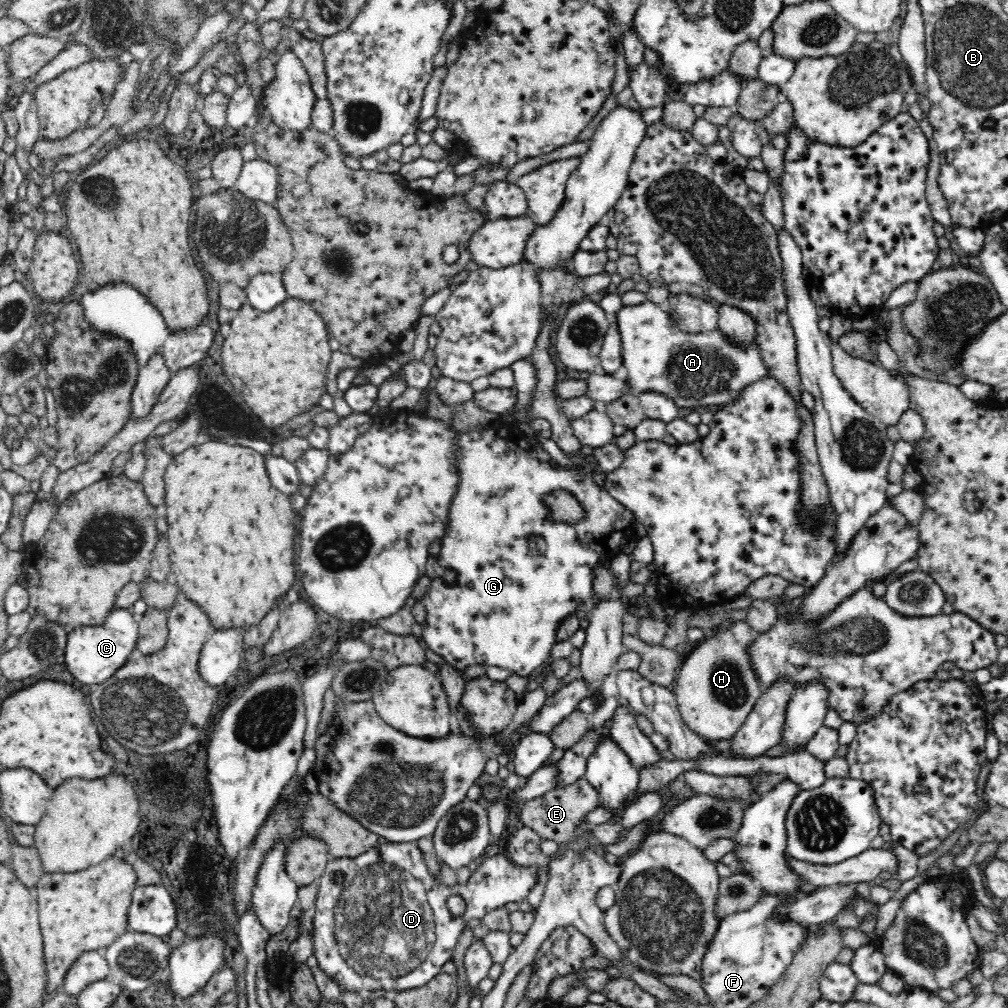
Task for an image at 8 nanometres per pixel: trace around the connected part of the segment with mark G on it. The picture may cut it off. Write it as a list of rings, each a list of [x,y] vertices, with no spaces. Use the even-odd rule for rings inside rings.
[[[491,426],[484,428],[484,430],[472,430],[472,432],[460,433],[454,451],[456,455],[456,467],[458,467],[458,478],[459,483],[454,493],[450,505],[450,512],[448,513],[448,532],[444,534],[442,538],[442,544],[440,550],[440,558],[437,562],[442,568],[448,568],[456,574],[456,580],[454,582],[446,582],[442,577],[436,577],[431,579],[430,586],[426,591],[426,594],[422,598],[426,609],[426,617],[422,626],[422,639],[425,645],[428,644],[436,654],[443,657],[446,663],[452,665],[455,669],[459,669],[464,672],[468,666],[472,664],[483,664],[487,666],[500,666],[504,670],[510,671],[513,675],[528,677],[532,672],[535,671],[550,655],[550,650],[556,641],[556,631],[560,622],[570,614],[575,614],[576,608],[590,596],[593,591],[593,580],[592,572],[596,568],[596,550],[598,546],[602,548],[602,542],[610,536],[610,532],[616,529],[616,534],[620,534],[620,540],[616,542],[616,546],[620,542],[624,542],[626,536],[633,534],[634,527],[633,523],[636,518],[632,511],[628,510],[623,504],[620,504],[614,497],[609,495],[609,492],[598,486],[593,480],[593,474],[595,471],[602,471],[609,473],[610,471],[617,470],[623,462],[624,451],[620,450],[616,446],[616,443],[606,444],[598,448],[594,448],[594,452],[591,455],[596,459],[598,463],[598,469],[583,473],[581,470],[585,468],[586,462],[583,462],[581,466],[574,466],[572,470],[565,470],[562,466],[554,466],[554,462],[542,462],[542,458],[536,458],[534,454],[526,454],[526,450],[514,448],[512,452],[512,446],[514,441],[511,437],[502,438],[500,434]],[[554,490],[568,490],[571,495],[576,498],[580,503],[585,517],[577,520],[576,524],[570,524],[569,522],[556,521],[552,519],[550,515],[550,509],[548,505],[544,503],[544,497],[548,496],[550,492]]]

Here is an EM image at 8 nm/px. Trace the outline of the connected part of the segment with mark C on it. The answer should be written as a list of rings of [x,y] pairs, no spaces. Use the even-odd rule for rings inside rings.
[[[114,608],[98,626],[78,625],[69,629],[65,646],[67,671],[82,684],[97,685],[112,677],[136,653],[139,626],[132,610]]]

